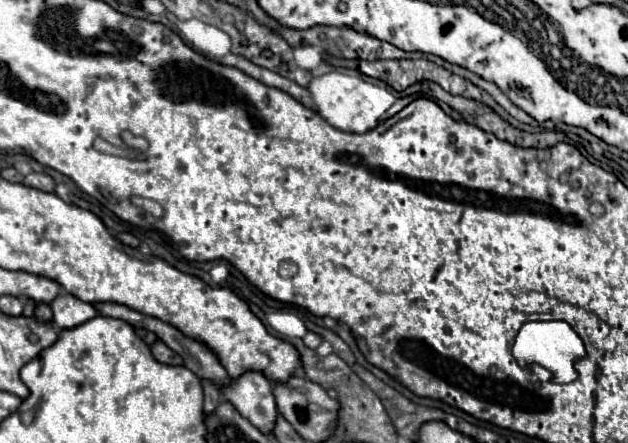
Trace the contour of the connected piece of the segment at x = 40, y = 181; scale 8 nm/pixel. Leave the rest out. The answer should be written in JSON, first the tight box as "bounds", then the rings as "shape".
{"bounds":[24,173,54,193],"shape":[[[28,173],[24,177],[24,185],[40,189],[40,191],[48,191],[48,193],[54,191],[54,179],[46,173]]]}

